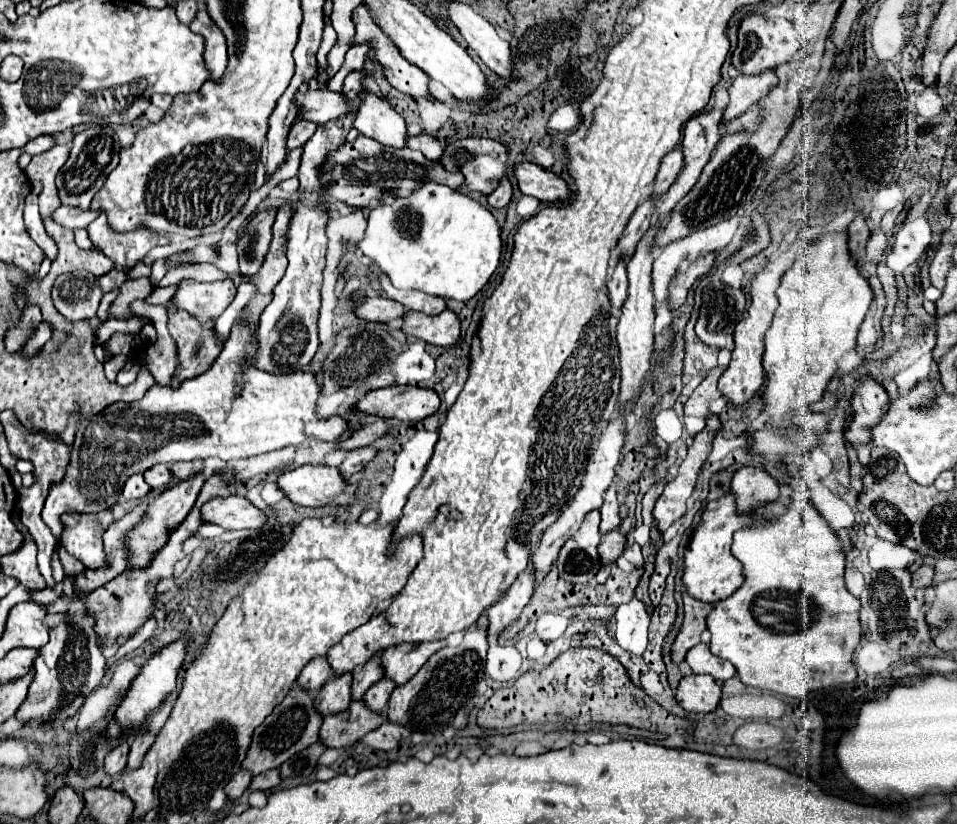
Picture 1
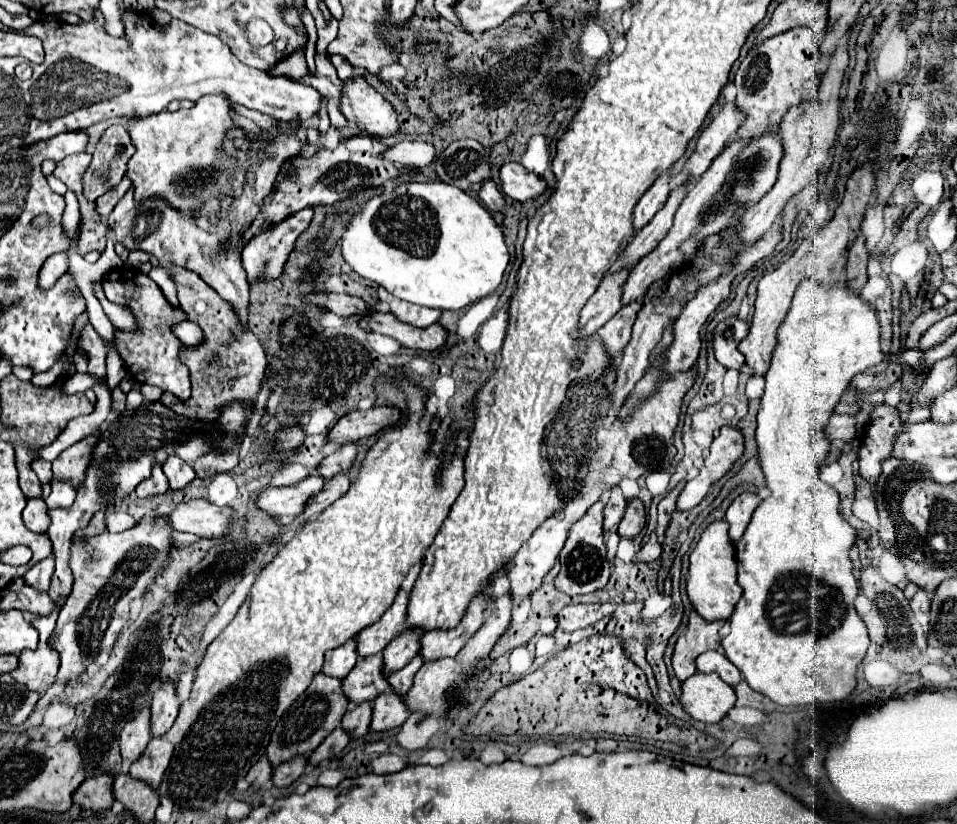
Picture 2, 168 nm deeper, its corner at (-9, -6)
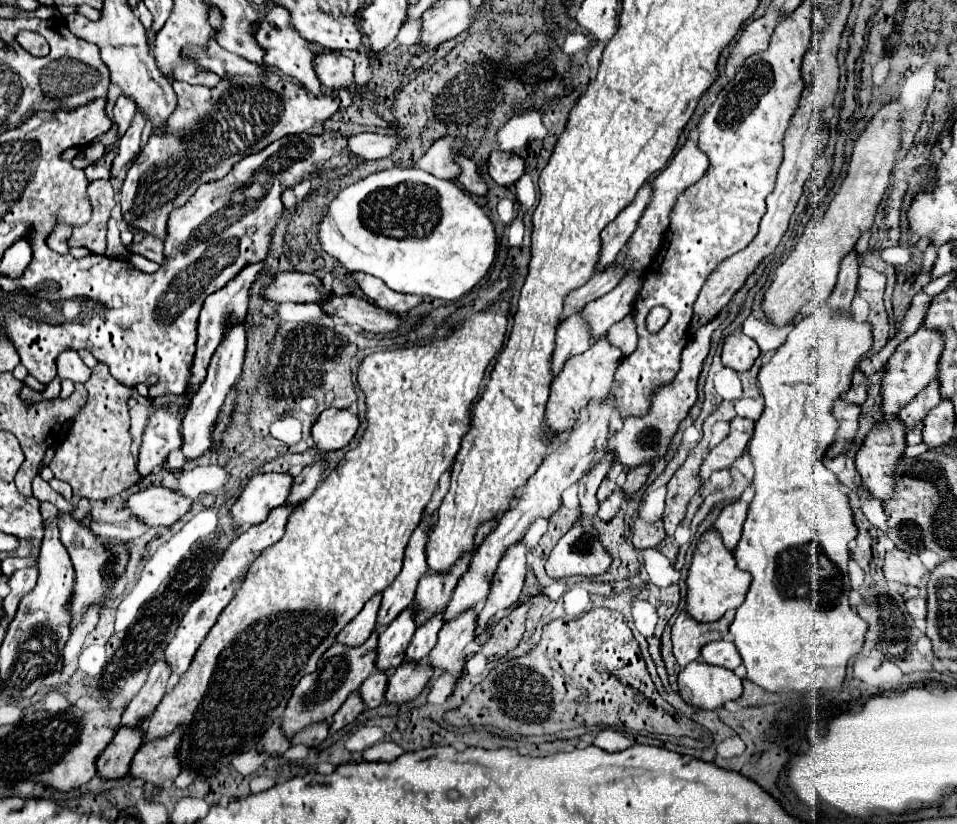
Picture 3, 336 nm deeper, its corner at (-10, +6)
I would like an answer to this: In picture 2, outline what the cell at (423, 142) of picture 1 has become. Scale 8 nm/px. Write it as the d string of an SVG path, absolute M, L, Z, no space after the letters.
M404 140L396 146L392 146L384 156L388 156L388 160L402 164L402 166L428 166L436 160L436 148L430 142L420 142L420 140Z

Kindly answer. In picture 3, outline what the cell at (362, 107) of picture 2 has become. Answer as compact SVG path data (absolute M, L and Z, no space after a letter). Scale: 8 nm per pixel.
M321 52L313 58L313 70L321 80L325 92L333 92L339 88L349 88L357 94L357 84L353 80L353 60L343 56L341 52Z

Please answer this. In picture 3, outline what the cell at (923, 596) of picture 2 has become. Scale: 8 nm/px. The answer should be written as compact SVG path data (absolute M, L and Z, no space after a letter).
M913 598L913 600L907 600L905 606L907 606L909 616L915 618L915 620L925 618L925 614L927 614L927 610L925 610L925 598Z

